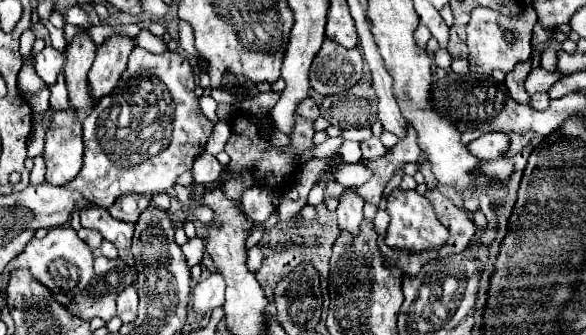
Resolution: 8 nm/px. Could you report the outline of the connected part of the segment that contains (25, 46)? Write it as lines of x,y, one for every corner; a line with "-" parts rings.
24,31
22,37
20,37
20,55
22,55
22,61
28,61
32,63
34,61
34,53
32,53
32,45
34,45
34,33
32,31

